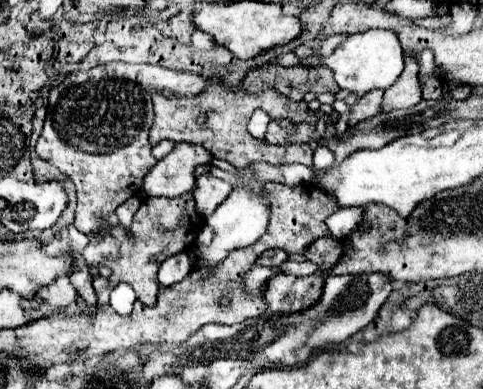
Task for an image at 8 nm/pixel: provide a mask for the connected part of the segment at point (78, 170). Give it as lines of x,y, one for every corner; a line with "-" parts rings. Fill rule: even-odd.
112,62
86,72
68,74
60,86
50,90
48,114
36,152
76,184
78,208
74,226
80,232
90,234
98,226
102,210
112,214
120,204
132,198
140,190
144,176
156,164
148,142
152,94
198,96
214,84
228,86
228,80
226,76
204,80
152,64

